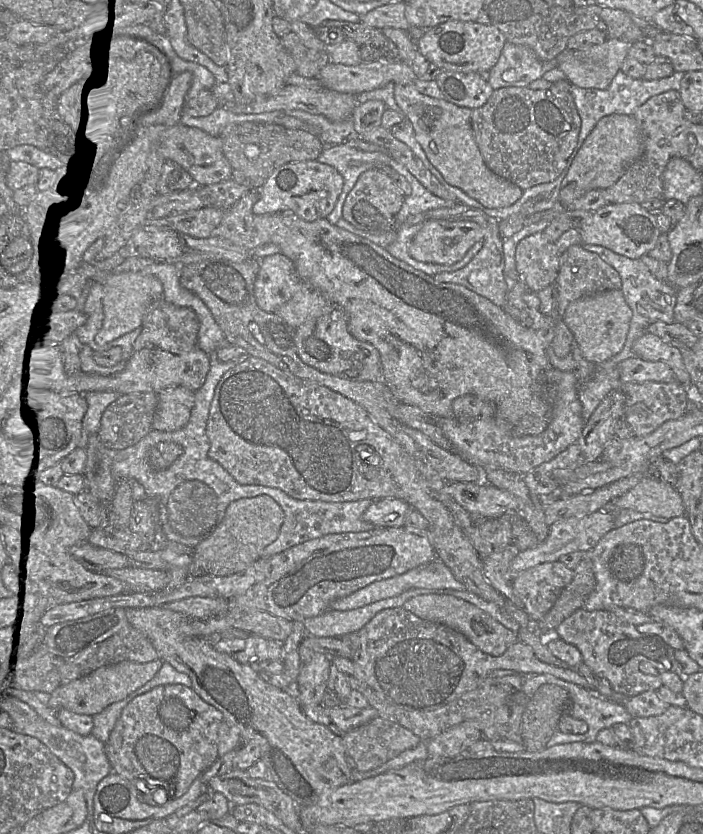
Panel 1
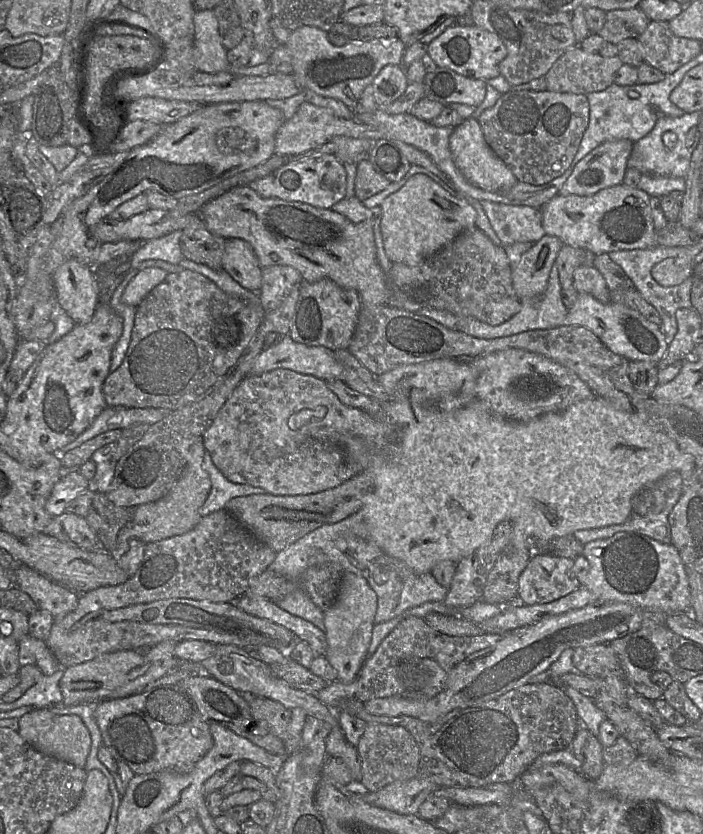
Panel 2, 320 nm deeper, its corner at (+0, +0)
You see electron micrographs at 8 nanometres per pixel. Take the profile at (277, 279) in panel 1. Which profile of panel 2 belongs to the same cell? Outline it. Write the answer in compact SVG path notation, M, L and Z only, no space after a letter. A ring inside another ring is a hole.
M239 238L224 239L220 271L228 274L249 292L258 293L261 287L261 266L250 244Z

